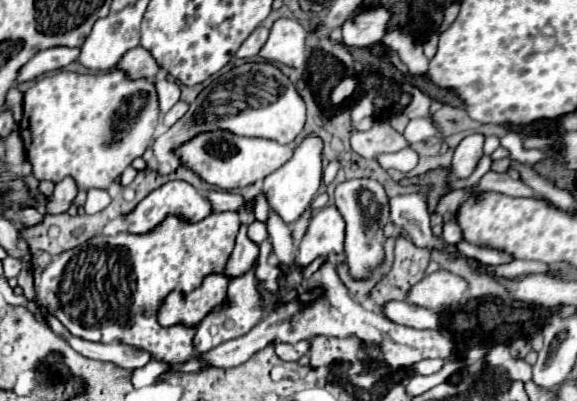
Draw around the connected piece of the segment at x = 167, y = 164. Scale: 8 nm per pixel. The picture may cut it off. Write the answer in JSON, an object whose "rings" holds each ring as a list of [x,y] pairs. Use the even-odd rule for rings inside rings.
{"rings":[[[244,63],[220,75],[206,89],[202,89],[198,99],[190,105],[188,113],[172,129],[168,129],[154,141],[152,149],[158,173],[168,175],[176,171],[180,167],[180,161],[170,151],[206,129],[224,129],[234,135],[264,137],[278,143],[292,143],[302,131],[304,119],[306,119],[306,103],[298,95],[294,83],[278,67],[270,63]],[[234,109],[240,111],[234,115]]]}

